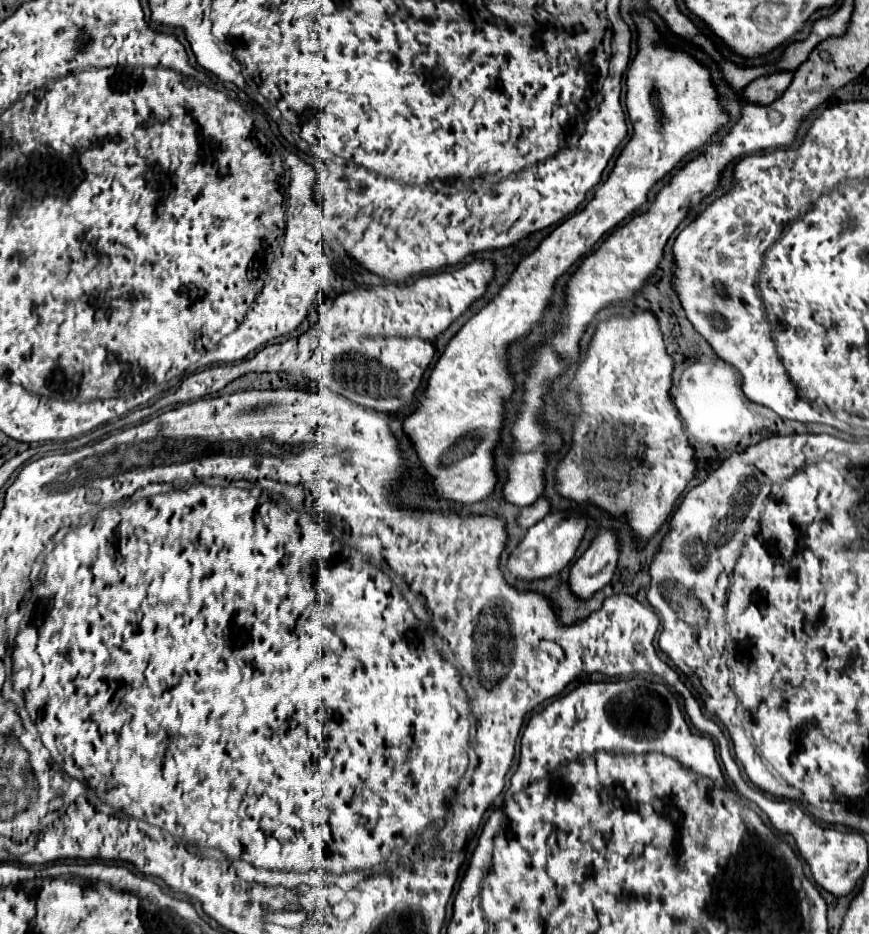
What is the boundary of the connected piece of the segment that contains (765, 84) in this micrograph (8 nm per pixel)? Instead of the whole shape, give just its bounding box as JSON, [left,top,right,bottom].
[742,73,792,105]

